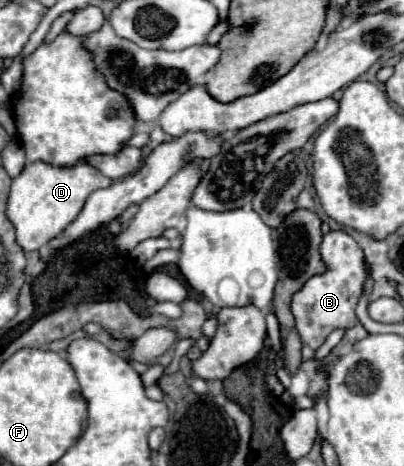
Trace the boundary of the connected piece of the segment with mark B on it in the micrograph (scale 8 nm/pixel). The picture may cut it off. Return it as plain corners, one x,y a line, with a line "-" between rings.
342,229
330,231
324,235
320,253
328,265
328,271
318,277
308,279
304,283
304,287
292,299
292,315
296,317
296,329
298,329
304,345
310,345
312,349
318,349
334,329
338,329
338,327
350,329
358,323
354,309
360,299
362,287
364,287
364,275
366,275
362,249

